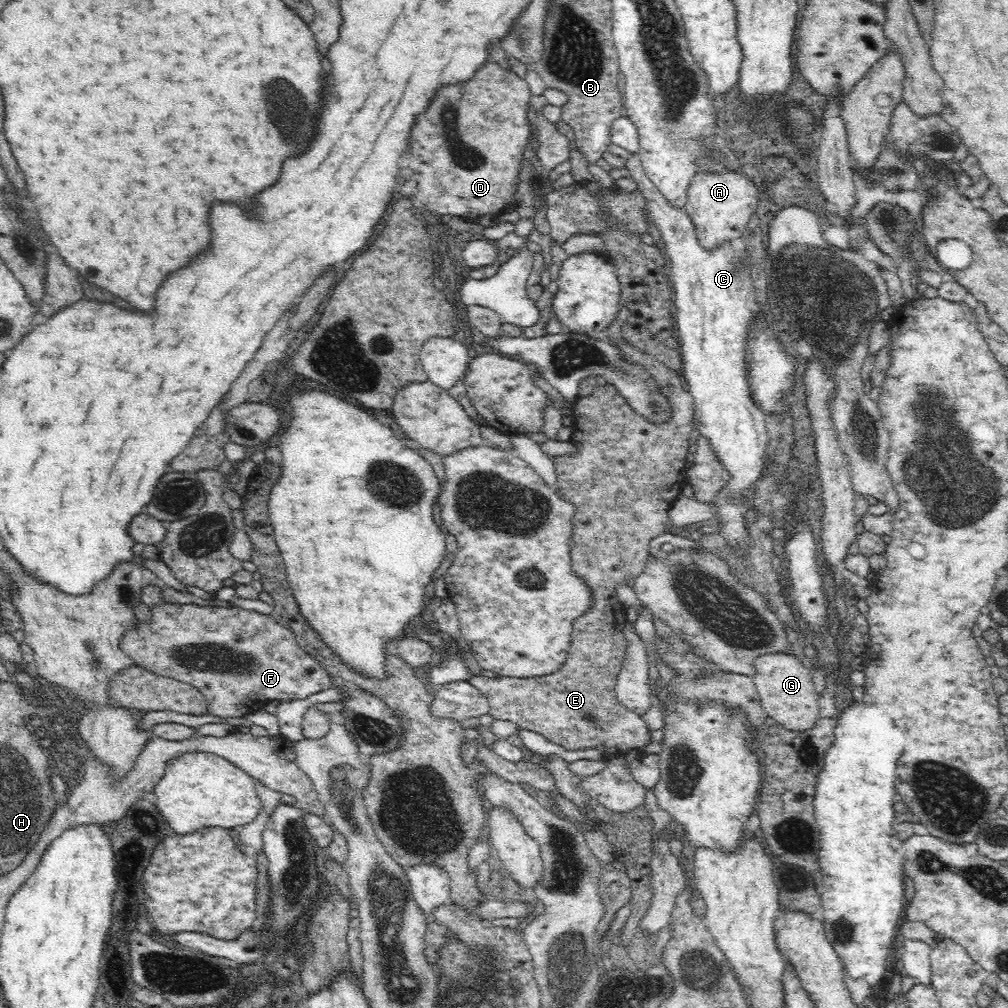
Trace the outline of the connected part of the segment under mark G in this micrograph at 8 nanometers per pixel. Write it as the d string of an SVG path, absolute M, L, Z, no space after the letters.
M772 653L756 656L752 660L754 674L751 679L759 699L760 707L770 718L774 718L786 730L798 731L812 728L820 713L817 693L812 683L812 674L802 661L790 653Z

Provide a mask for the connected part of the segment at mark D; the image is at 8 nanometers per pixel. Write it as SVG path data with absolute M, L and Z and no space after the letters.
M486 62L468 82L444 86L428 110L416 116L412 126L412 142L408 150L408 168L414 172L417 188L410 198L428 211L454 217L479 218L502 212L502 206L512 200L514 186L524 166L524 148L531 140L528 111L531 106L531 91L527 82L519 78L510 68Z

